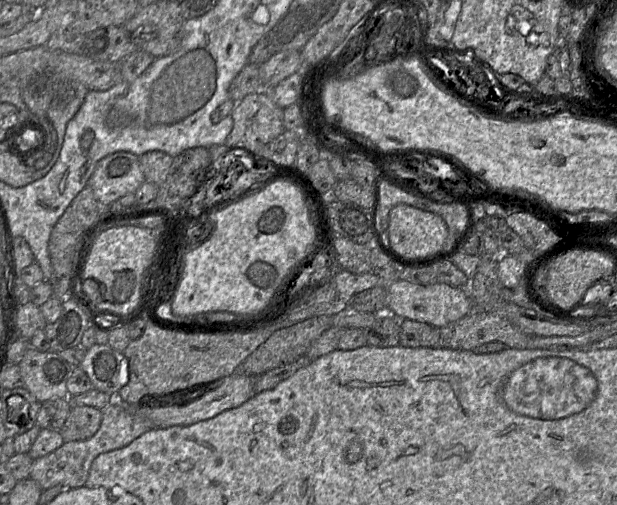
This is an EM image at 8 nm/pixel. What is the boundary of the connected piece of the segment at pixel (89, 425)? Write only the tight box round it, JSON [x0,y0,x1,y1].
[59,405,102,442]

